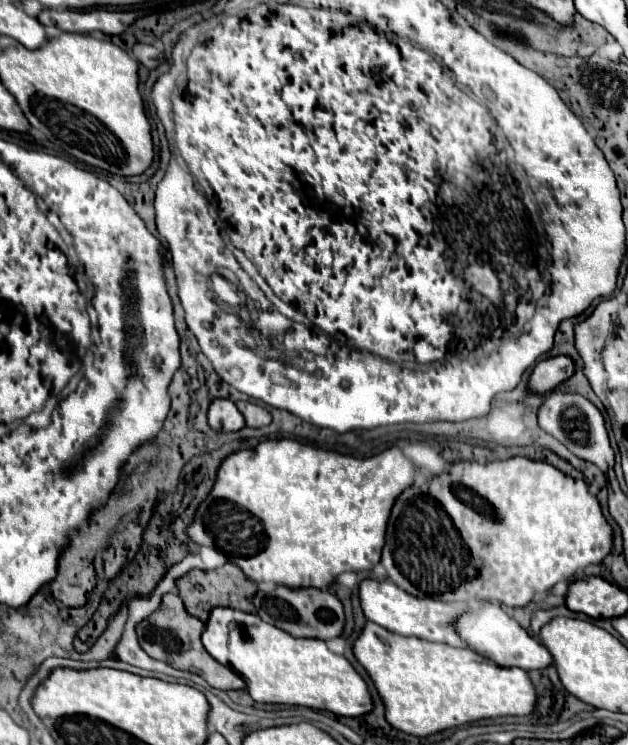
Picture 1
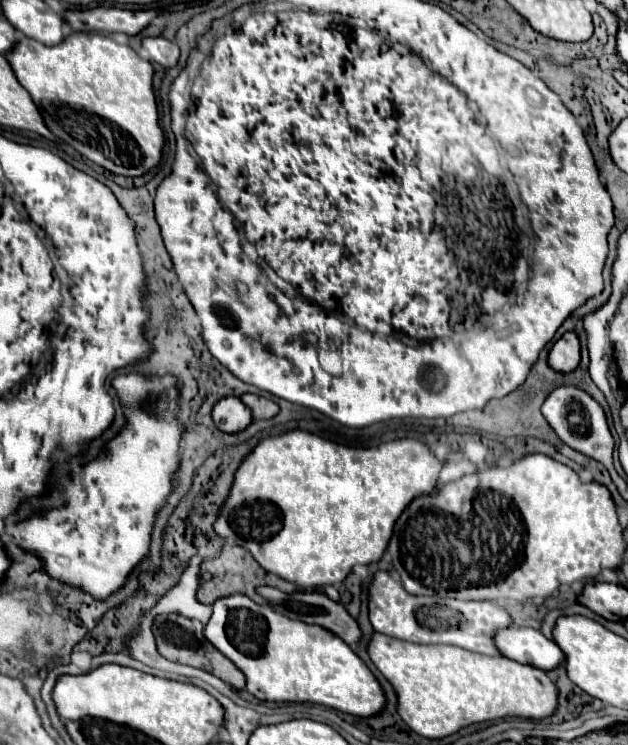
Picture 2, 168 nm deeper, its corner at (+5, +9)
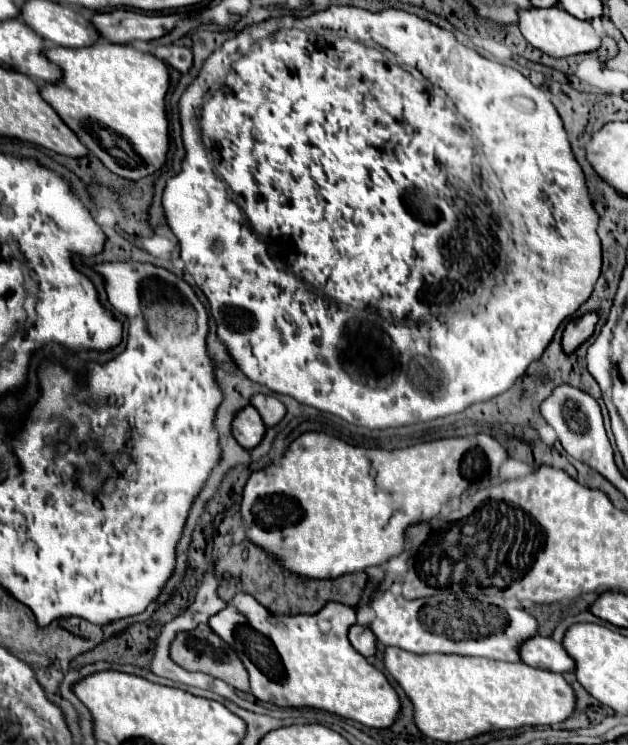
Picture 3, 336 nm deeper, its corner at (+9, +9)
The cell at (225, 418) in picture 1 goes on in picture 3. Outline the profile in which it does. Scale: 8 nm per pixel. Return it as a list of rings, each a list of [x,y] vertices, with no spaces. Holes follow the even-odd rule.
[[[245,407],[241,409],[235,419],[233,419],[233,437],[245,447],[245,449],[253,449],[261,443],[263,435],[265,435],[265,423],[259,415],[259,411],[255,407]]]

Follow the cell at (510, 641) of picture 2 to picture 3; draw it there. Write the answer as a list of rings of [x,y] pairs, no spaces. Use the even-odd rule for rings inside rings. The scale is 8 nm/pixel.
[[[533,637],[521,645],[521,659],[537,669],[547,669],[555,673],[575,671],[573,657],[563,649],[561,643],[553,641],[551,637]]]

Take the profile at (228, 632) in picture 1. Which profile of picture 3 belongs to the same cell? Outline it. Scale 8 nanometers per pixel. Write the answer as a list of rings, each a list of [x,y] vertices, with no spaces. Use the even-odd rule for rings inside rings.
[[[245,593],[235,595],[235,599],[233,599],[223,611],[219,611],[217,615],[213,615],[213,617],[209,619],[211,629],[213,629],[225,643],[229,643],[229,645],[239,653],[239,659],[245,663],[245,667],[247,667],[247,671],[249,671],[249,675],[251,675],[251,693],[253,693],[257,699],[261,699],[261,701],[265,701],[265,703],[275,703],[275,705],[279,705],[279,707],[311,707],[311,709],[323,709],[323,711],[335,713],[335,715],[339,715],[339,717],[359,721],[359,723],[365,725],[365,727],[387,729],[387,727],[391,727],[391,725],[395,723],[395,719],[399,717],[399,713],[401,713],[401,701],[399,701],[397,691],[395,691],[395,689],[391,687],[391,683],[385,679],[385,675],[383,675],[377,667],[373,667],[363,655],[359,655],[359,653],[353,649],[353,645],[349,643],[347,631],[349,631],[349,627],[351,627],[353,623],[355,623],[355,609],[353,609],[353,607],[347,607],[347,605],[343,605],[343,603],[327,603],[317,615],[295,615],[295,617],[289,617],[289,615],[275,615],[275,613],[267,611],[261,603],[257,603],[251,595],[245,595]]]

